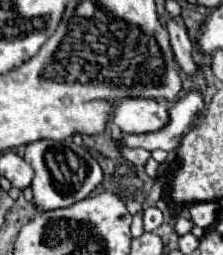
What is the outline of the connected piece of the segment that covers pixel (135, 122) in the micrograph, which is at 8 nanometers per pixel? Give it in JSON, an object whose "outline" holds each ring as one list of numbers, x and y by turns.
{"outline":[[121,99,113,111,113,123,123,133,149,133,167,123,167,109,155,99]]}

